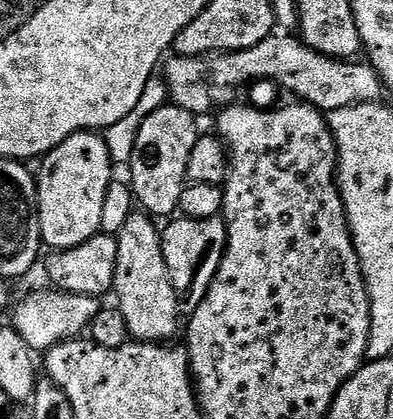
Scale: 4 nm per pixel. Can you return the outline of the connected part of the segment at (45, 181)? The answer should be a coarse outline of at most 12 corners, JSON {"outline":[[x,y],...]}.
{"outline":[[78,131],[43,159],[39,238],[56,251],[101,232],[107,140]]}

